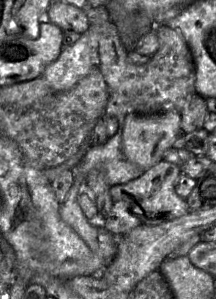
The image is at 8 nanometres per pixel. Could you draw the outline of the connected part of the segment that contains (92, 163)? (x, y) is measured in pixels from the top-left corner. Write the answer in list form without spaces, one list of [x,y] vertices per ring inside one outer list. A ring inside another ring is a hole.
[[[109,97],[101,119],[106,122],[107,117],[115,116],[119,123],[118,130],[114,136],[107,139],[106,143],[93,145],[88,149],[83,160],[79,163],[79,172],[82,173],[84,180],[91,170],[99,168],[105,172],[107,181],[112,187],[134,180],[145,171],[127,160],[122,151],[123,127],[126,115],[122,112],[122,108],[117,106]]]

